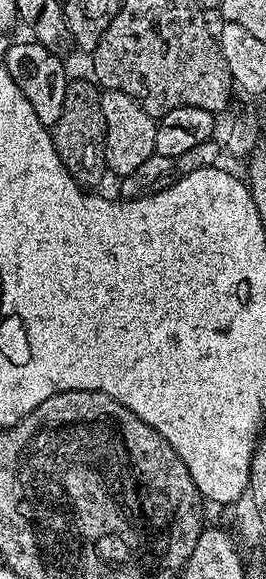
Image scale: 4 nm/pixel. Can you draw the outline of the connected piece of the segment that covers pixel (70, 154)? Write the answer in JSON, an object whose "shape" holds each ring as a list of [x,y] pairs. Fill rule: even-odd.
{"shape":[[[78,78],[67,81],[64,92],[64,109],[60,120],[52,127],[54,147],[70,175],[83,188],[94,188],[102,177],[107,177],[106,125],[102,111],[102,95],[93,81]]]}

